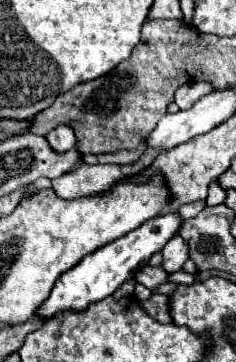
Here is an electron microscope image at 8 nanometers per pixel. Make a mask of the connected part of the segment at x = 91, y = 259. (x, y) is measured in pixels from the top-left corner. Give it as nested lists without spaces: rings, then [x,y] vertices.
[[[179,212],[163,214],[157,218],[151,218],[149,222],[143,222],[143,226],[131,230],[123,238],[117,238],[115,242],[109,242],[107,246],[101,246],[95,250],[95,254],[87,254],[83,262],[67,270],[53,286],[51,296],[39,306],[37,314],[43,318],[51,318],[61,310],[85,310],[89,304],[103,300],[105,296],[111,296],[123,282],[131,280],[139,268],[143,268],[149,258],[163,250],[163,246],[177,234],[183,220]]]

